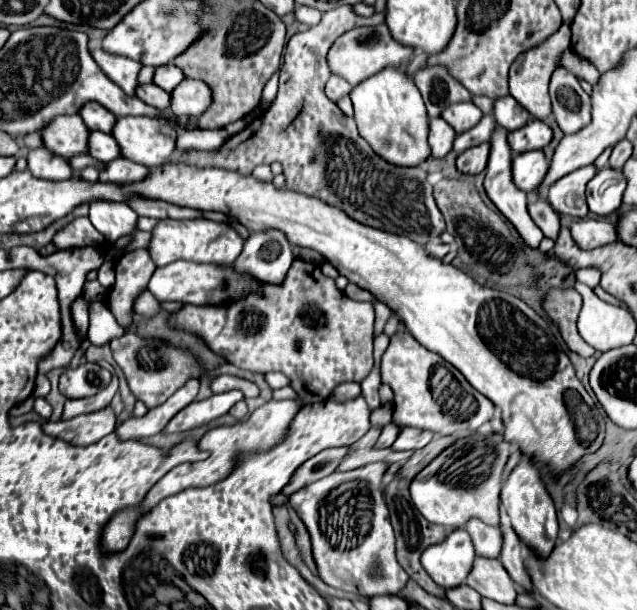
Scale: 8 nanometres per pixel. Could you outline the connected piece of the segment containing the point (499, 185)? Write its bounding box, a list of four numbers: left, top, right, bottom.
[485,127,543,249]

